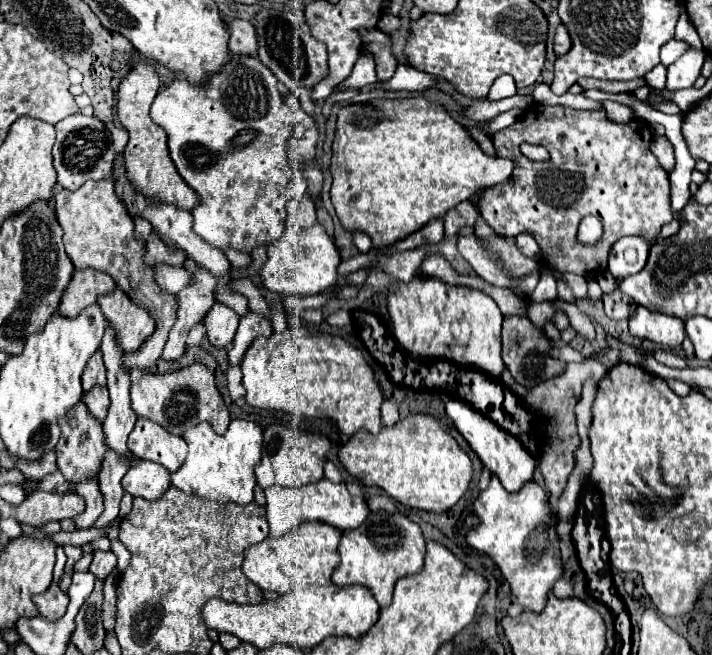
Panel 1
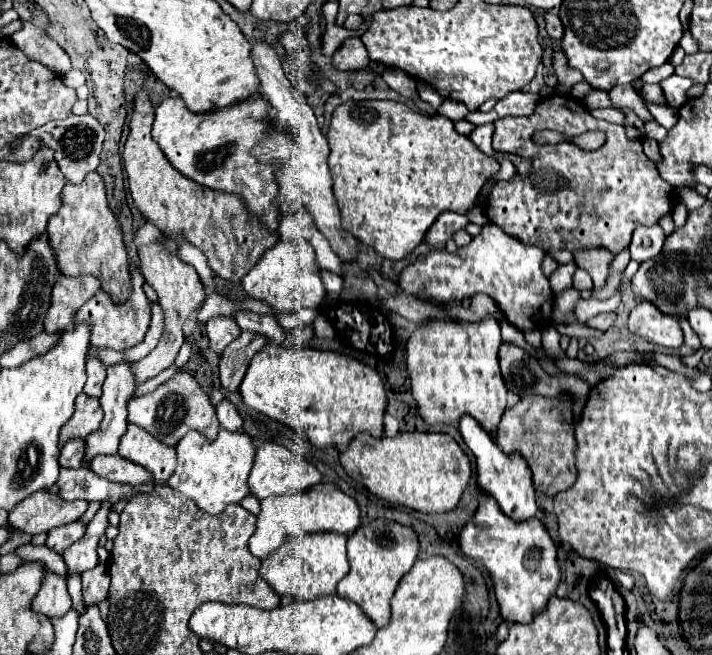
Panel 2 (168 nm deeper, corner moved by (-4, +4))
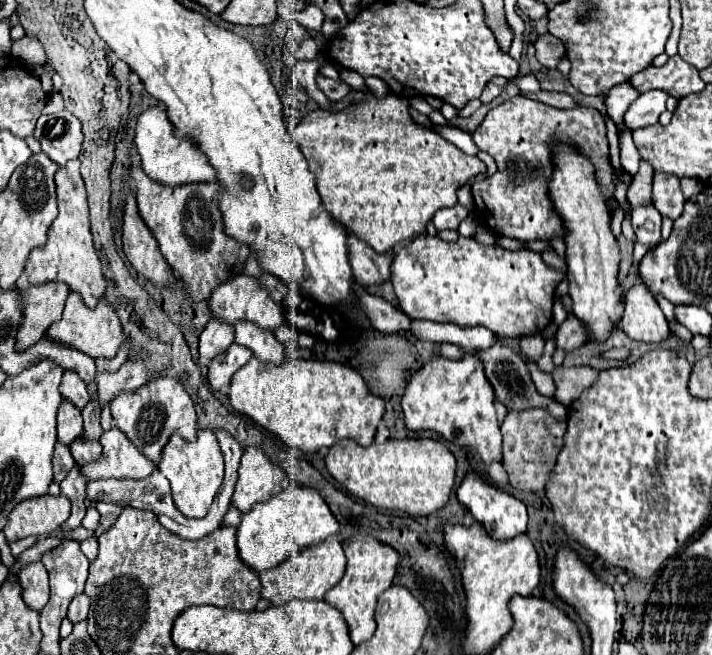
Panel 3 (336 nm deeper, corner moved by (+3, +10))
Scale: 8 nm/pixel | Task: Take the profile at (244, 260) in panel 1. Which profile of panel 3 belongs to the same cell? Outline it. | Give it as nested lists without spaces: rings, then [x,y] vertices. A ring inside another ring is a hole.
[[[135,162],[131,164],[131,180],[137,180],[135,188],[139,214],[157,238],[161,254],[169,266],[189,284],[187,292],[191,294],[191,300],[199,302],[209,298],[219,284],[243,270],[251,248],[225,234],[225,224],[219,210],[221,186],[217,186],[217,182],[161,186],[161,182],[147,178],[141,164]]]

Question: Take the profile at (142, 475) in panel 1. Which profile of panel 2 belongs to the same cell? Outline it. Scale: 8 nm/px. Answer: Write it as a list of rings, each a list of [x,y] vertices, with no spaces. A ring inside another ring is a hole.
[[[118,454],[112,456],[94,456],[90,460],[90,468],[94,474],[110,480],[110,482],[122,482],[122,484],[144,484],[144,480],[152,480],[144,468],[136,468],[136,464],[128,464]]]

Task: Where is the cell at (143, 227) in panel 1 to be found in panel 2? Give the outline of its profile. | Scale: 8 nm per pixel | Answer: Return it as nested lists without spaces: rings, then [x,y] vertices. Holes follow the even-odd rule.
[[[133,266],[132,272],[132,292],[128,296],[128,300],[124,304],[112,304],[112,300],[108,300],[108,294],[98,290],[86,304],[82,304],[82,308],[78,308],[78,312],[74,314],[72,326],[86,322],[90,324],[90,344],[96,348],[114,348],[114,350],[126,350],[136,346],[138,342],[144,340],[144,334],[148,330],[150,324],[150,306],[148,300],[144,296],[143,285],[145,278],[140,270]]]

